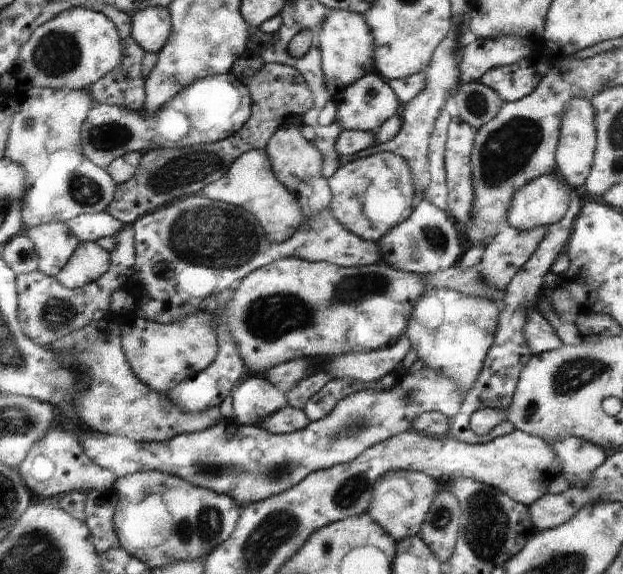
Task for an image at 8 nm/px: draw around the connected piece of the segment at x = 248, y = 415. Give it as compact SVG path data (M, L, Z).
M251 375L232 390L233 410L239 425L259 426L267 417L277 413L288 402L283 391L265 376Z

